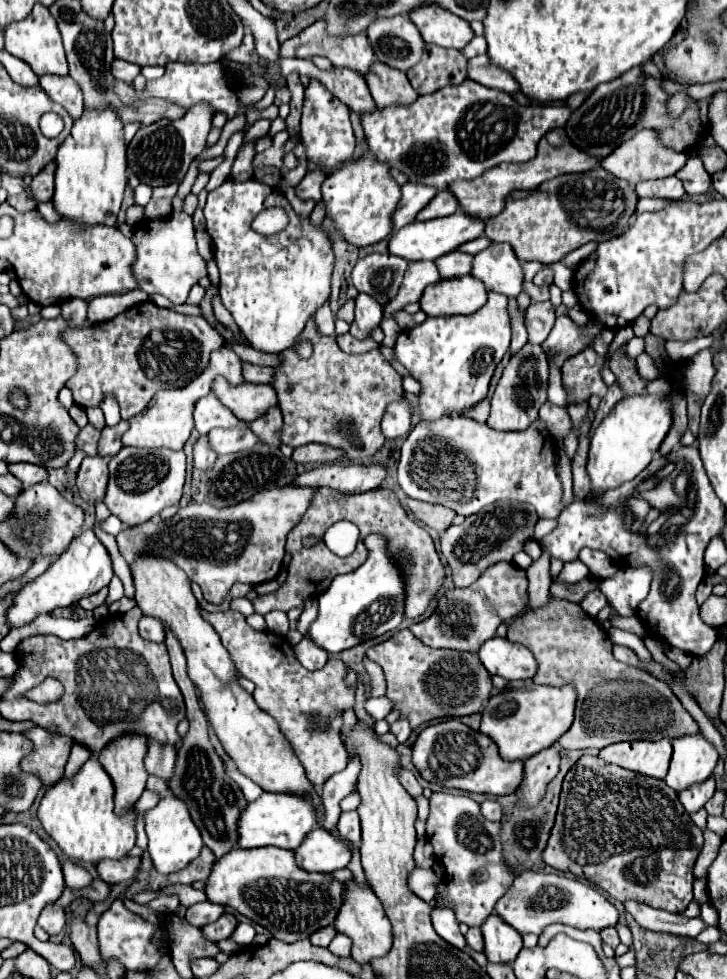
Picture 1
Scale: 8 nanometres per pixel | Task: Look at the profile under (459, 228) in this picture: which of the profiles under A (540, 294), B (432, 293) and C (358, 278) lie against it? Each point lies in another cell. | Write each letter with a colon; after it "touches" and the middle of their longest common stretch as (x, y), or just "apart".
A: apart
B: apart
C: touches (399, 256)

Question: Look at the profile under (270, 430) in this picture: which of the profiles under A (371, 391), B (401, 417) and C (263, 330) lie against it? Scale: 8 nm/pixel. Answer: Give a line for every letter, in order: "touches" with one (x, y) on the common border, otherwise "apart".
A: touches (281, 424)
B: apart
C: apart

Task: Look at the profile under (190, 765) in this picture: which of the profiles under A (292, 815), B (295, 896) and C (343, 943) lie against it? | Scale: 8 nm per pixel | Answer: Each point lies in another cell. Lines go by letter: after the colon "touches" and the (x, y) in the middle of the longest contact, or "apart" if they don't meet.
A: touches (237, 824)
B: touches (227, 852)
C: apart

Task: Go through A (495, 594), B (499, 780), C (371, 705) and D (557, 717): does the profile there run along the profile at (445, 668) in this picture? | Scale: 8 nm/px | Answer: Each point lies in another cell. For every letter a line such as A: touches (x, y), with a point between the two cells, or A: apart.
A: touches (436, 647)
B: touches (449, 718)
C: touches (391, 700)
D: touches (484, 705)

